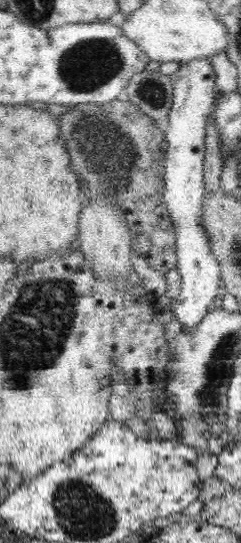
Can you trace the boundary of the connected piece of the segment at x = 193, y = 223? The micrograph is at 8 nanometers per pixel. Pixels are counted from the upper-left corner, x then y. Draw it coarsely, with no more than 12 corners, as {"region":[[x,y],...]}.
{"region":[[211,59],[179,64],[163,127],[163,195],[181,289],[197,326],[220,286],[202,225]]}

